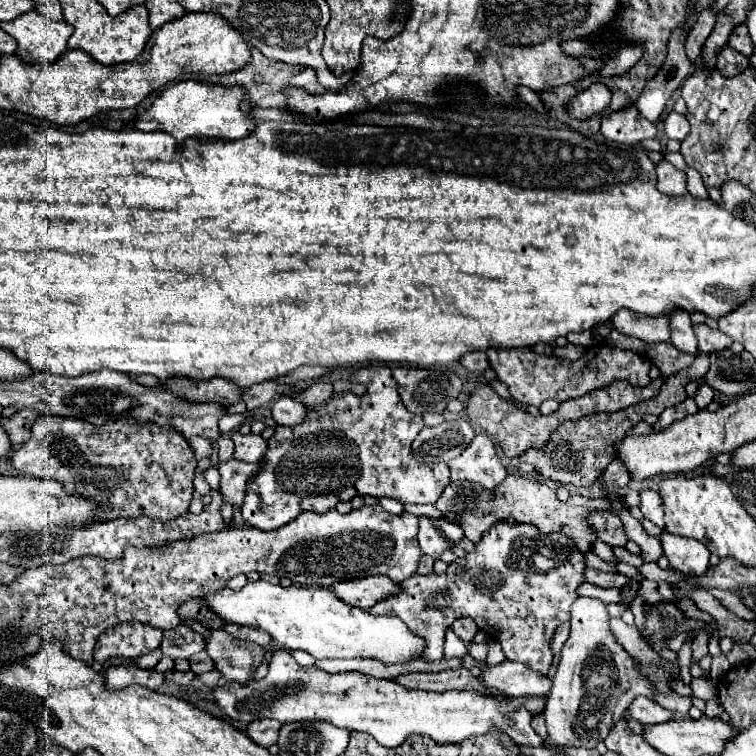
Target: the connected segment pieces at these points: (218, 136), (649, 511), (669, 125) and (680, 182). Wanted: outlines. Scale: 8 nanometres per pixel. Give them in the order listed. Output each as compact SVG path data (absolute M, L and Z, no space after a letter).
M194 80L168 86L154 104L140 114L132 126L142 132L166 132L182 146L186 138L214 138L214 140L240 140L254 130L254 120L238 104L244 100L242 88L224 88L212 84L200 84Z
M642 490L640 496L642 496L640 510L644 512L644 516L646 516L650 522L654 522L656 526L664 528L664 520L662 520L664 508L662 508L662 498L660 498L660 494L654 492L654 490Z
M670 112L670 116L664 120L664 130L666 130L668 138L684 140L688 136L688 132L690 132L690 124L682 114Z
M660 160L656 164L656 172L658 172L658 190L668 194L668 196L684 196L688 194L686 190L686 174L682 170L678 170L676 166L672 166L666 160Z

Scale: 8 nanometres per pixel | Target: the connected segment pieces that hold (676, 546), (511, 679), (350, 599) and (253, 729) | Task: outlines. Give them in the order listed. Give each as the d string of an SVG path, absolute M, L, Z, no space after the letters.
M674 534L662 536L664 554L670 560L670 566L688 574L688 576L702 576L708 570L710 552L704 544L690 538L678 538Z
M504 660L498 666L480 672L478 680L486 690L504 696L528 696L528 694L548 694L552 680L532 672L520 662Z
M368 576L368 578L338 582L332 586L332 590L346 604L354 604L358 608L370 610L380 600L396 596L400 592L400 584L390 580L388 576Z
M264 718L264 720L254 720L252 724L248 724L248 730L246 734L260 746L268 748L272 744L278 742L278 732L280 732L282 724L278 724L278 720L270 720L270 718Z

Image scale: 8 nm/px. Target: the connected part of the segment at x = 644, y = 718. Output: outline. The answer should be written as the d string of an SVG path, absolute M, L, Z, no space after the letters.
M636 696L624 712L624 720L630 720L630 718L646 726L646 724L660 724L660 722L672 720L674 712L658 706L654 700L646 696Z

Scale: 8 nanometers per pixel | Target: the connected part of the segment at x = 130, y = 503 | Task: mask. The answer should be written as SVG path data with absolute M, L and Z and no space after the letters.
M38 416L32 438L22 444L16 452L12 452L12 464L24 476L38 476L38 478L52 478L64 484L66 492L76 496L90 496L96 502L100 500L98 514L100 520L114 520L114 518L136 518L148 516L156 520L174 520L188 512L194 492L194 470L196 458L188 440L176 430L158 426L154 422L138 424L138 420L124 416L122 420L108 420L102 426L94 426L80 418L62 418L62 416Z

